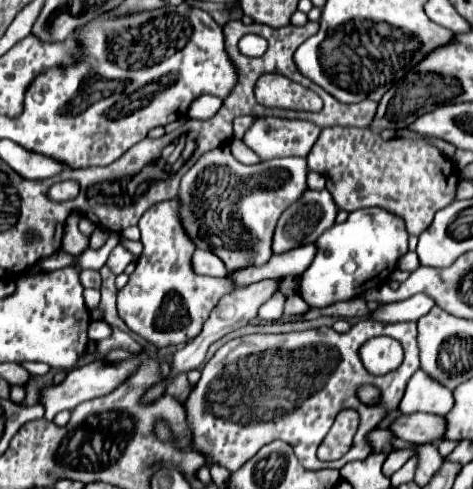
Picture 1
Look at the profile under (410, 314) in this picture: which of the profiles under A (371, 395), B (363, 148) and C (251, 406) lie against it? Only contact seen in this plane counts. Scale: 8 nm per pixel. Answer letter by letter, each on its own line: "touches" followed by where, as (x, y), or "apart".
A: apart
B: apart
C: touches (391, 322)

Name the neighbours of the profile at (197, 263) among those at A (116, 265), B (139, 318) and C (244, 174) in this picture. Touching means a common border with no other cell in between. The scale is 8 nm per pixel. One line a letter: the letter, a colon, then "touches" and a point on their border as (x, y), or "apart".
A: apart
B: touches (201, 274)
C: touches (216, 256)

